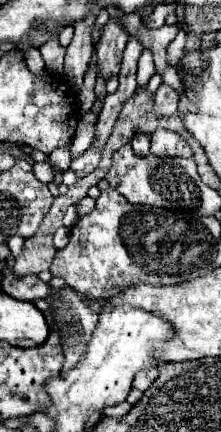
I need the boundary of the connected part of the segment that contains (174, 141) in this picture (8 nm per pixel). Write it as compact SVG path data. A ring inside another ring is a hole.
M158 128L152 134L152 148L150 152L154 156L180 156L180 158L190 158L192 150L190 146L176 134L164 128Z

